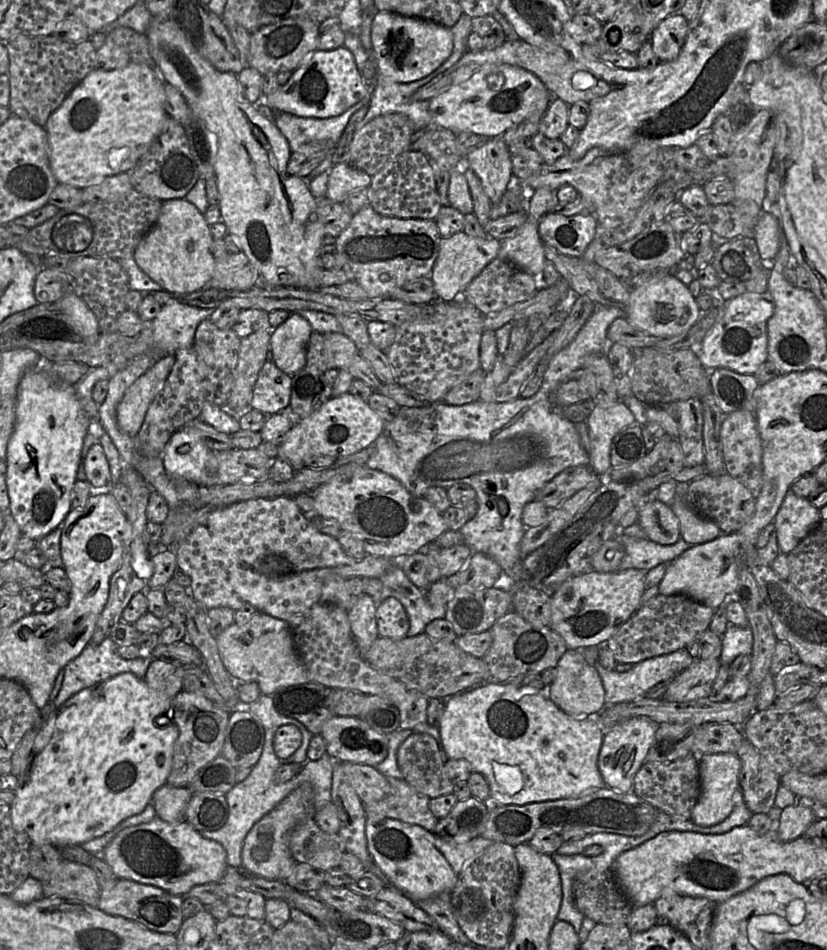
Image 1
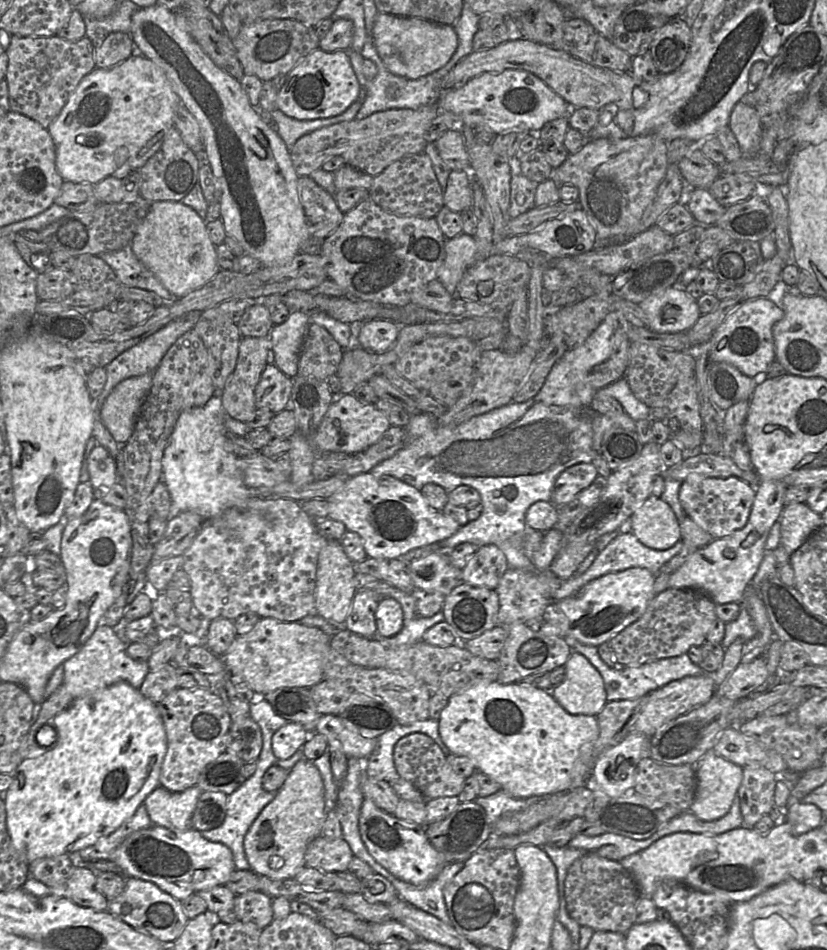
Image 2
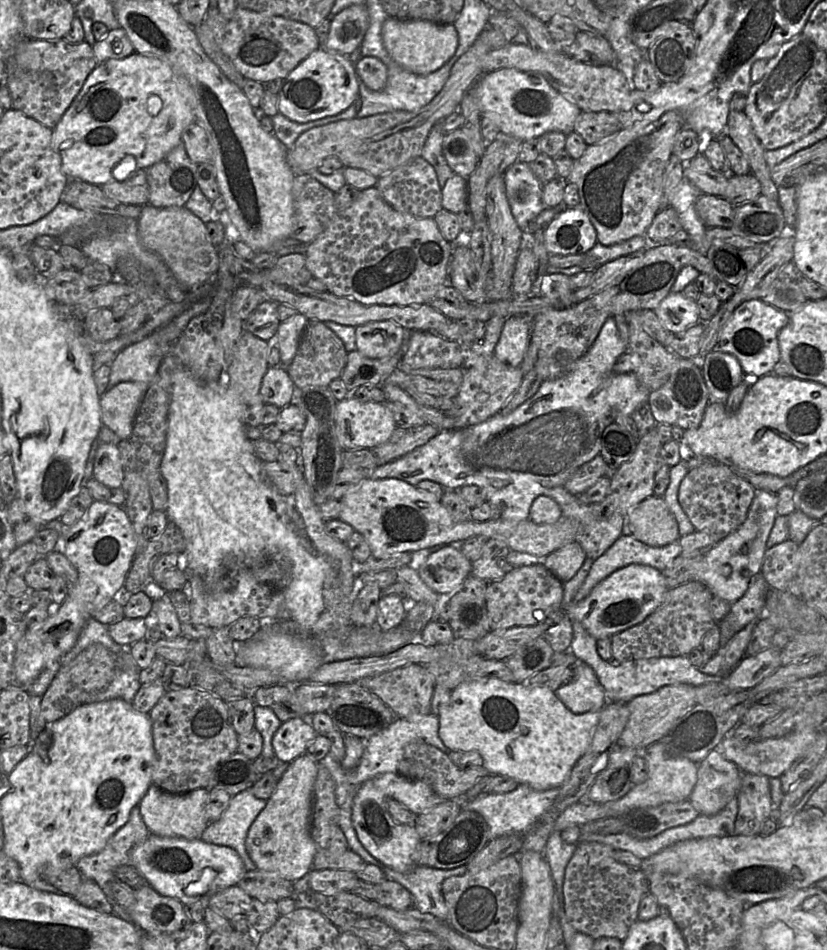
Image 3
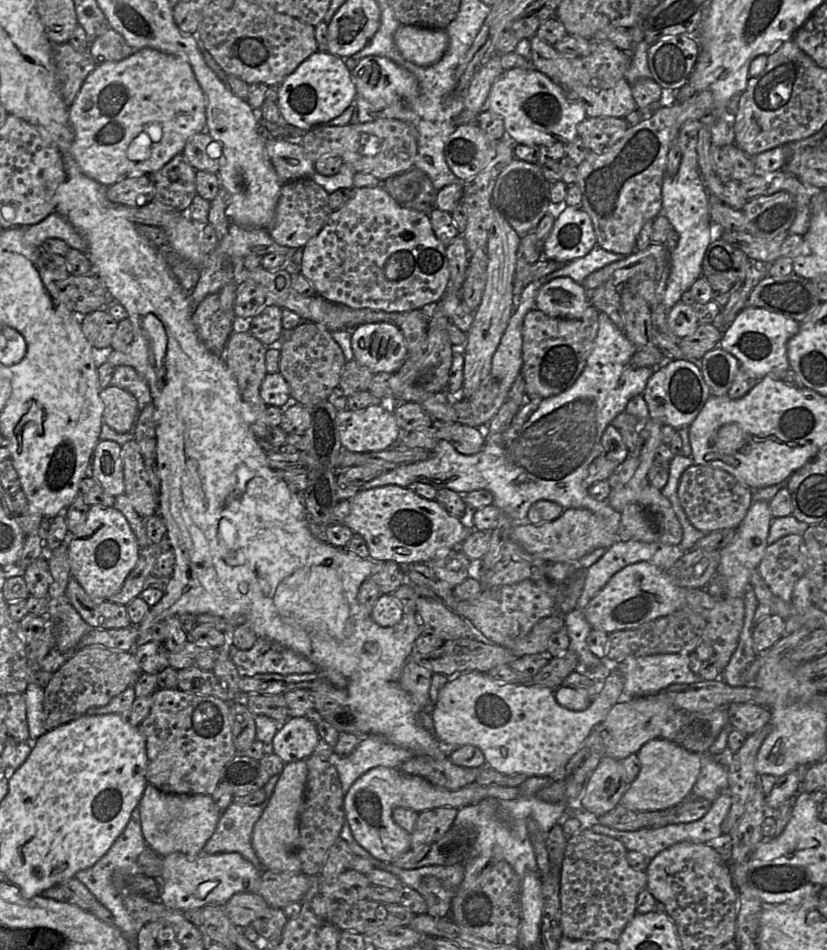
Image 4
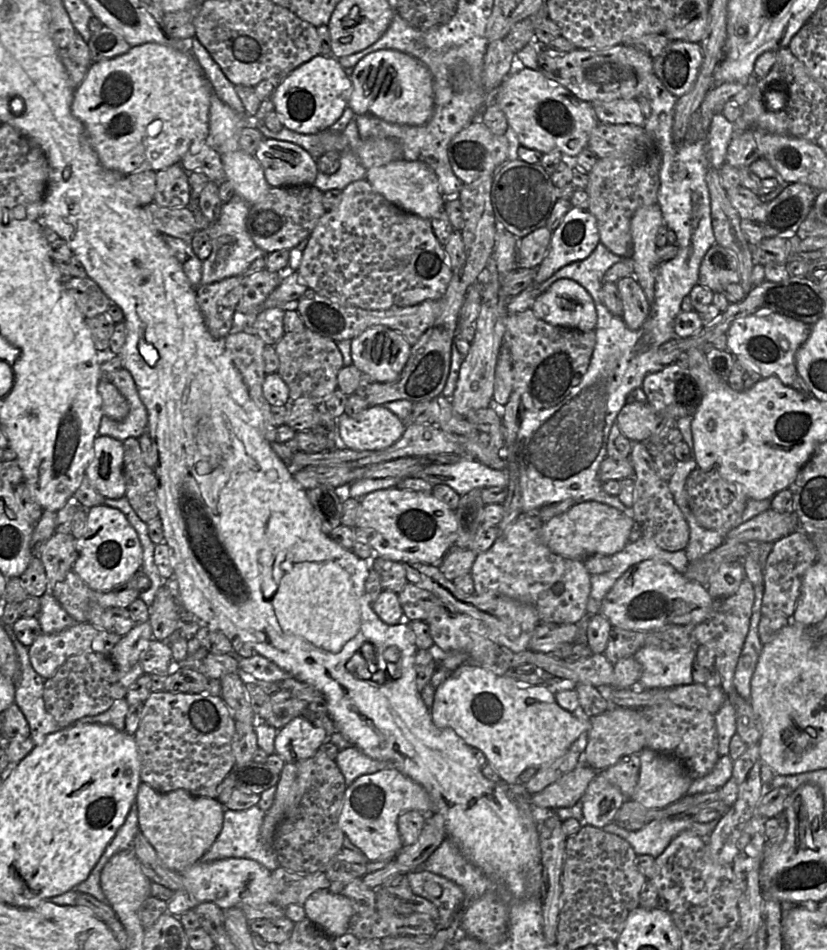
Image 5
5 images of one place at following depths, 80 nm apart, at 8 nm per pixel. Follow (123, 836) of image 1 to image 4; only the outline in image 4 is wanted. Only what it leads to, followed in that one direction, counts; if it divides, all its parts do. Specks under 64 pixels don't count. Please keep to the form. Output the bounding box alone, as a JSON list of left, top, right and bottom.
[157,852,260,912]

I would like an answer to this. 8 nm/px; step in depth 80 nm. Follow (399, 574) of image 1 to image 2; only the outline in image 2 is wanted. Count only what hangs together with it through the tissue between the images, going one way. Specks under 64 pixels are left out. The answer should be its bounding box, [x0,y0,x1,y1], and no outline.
[373,588,444,646]

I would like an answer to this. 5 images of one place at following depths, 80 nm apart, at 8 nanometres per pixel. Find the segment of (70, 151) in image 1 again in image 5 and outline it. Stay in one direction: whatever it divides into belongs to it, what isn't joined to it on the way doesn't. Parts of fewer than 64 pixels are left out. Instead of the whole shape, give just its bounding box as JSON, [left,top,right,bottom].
[71,43,211,176]

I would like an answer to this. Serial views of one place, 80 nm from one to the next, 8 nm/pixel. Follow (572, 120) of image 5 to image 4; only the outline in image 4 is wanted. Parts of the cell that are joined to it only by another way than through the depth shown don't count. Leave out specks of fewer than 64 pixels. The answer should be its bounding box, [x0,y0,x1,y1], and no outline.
[486,68,587,146]

